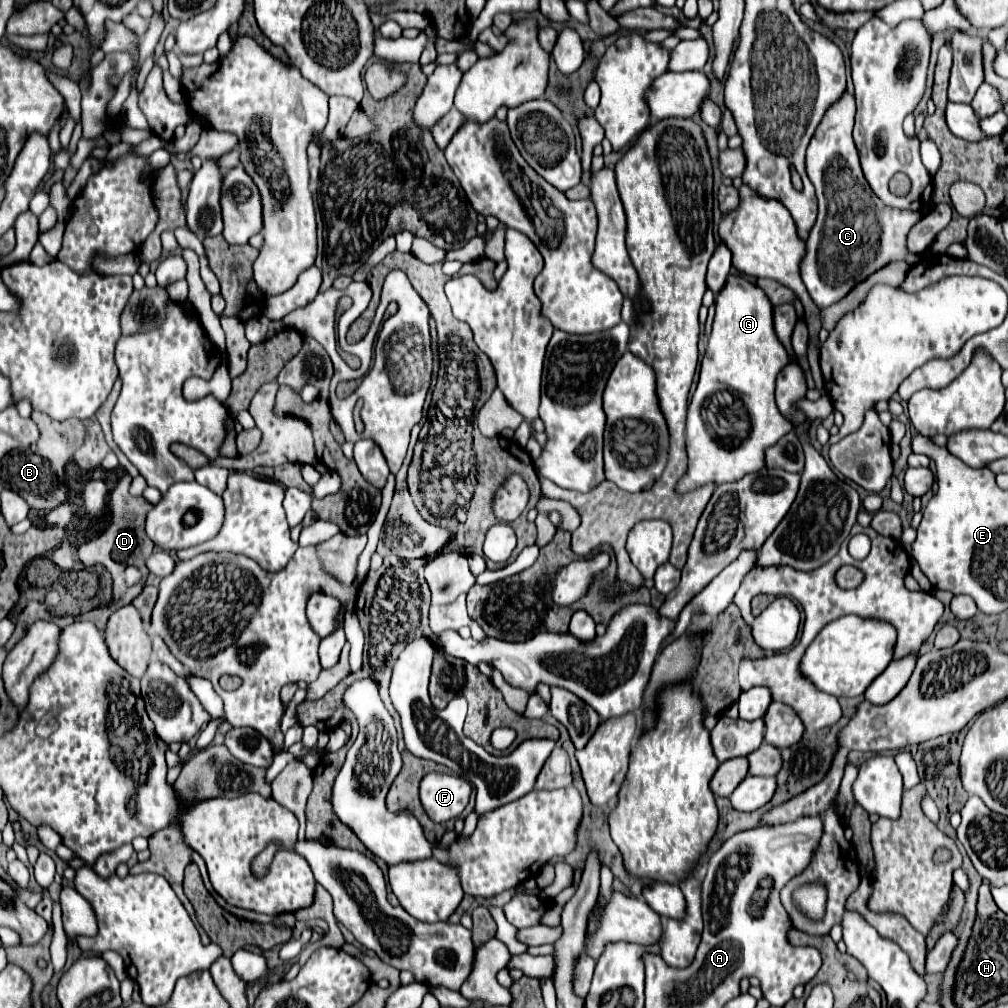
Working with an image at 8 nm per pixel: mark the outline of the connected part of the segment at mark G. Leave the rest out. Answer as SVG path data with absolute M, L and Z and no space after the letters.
M731 275L715 299L717 313L709 335L707 351L701 361L701 375L697 389L691 397L686 421L686 449L688 466L685 477L679 481L679 493L697 489L703 483L739 481L751 471L763 469L763 449L775 445L779 437L789 433L793 425L779 413L775 405L775 379L777 373L787 365L789 357L783 343L775 337L771 325L771 303L763 297L763 291L749 283L741 275Z

